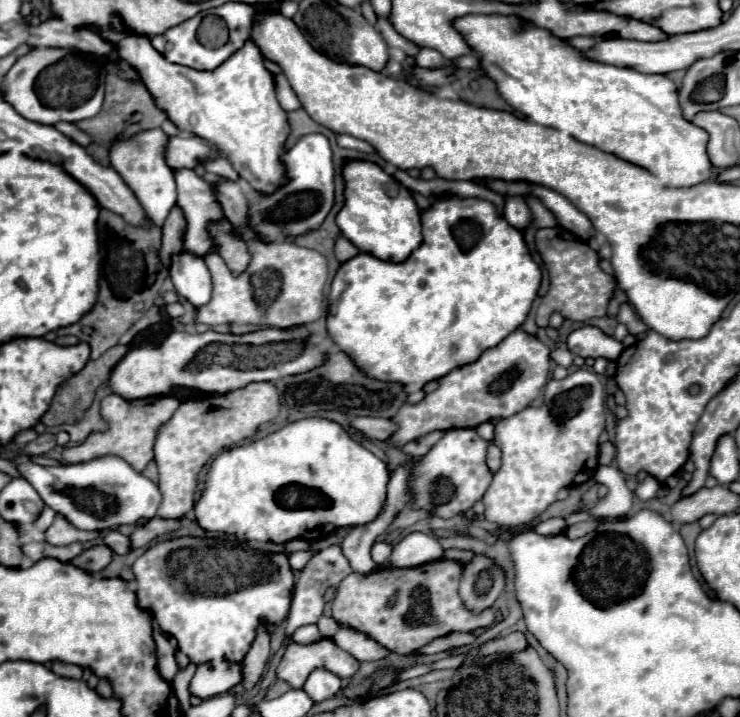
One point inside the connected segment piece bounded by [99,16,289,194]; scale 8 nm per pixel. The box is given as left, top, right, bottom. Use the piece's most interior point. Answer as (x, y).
(234, 107)

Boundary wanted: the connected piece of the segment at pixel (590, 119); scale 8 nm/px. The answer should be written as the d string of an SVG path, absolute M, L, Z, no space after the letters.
M463 16L455 20L455 28L481 58L481 68L497 82L501 96L527 120L567 132L583 144L641 166L669 188L687 188L711 178L707 132L683 118L677 86L665 74L641 74L633 68L587 60L579 50L569 48L565 40L551 36L551 32L535 26L523 28L517 16Z

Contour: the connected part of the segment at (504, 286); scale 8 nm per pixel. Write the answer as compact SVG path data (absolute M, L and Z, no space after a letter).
M437 198L431 206L431 210L425 210L421 214L421 222L423 222L423 244L403 262L403 264L393 264L393 262L385 262L385 260L377 260L371 254L359 254L355 258L351 258L349 262L341 264L341 268L337 270L333 284L331 284L331 292L329 292L329 308L327 308L327 332L333 338L333 342L339 346L339 350L347 352L347 356L351 356L351 360L355 360L355 366L365 374L365 376L373 376L375 380L387 380L387 382L399 382L403 384L403 390L407 392L407 400L411 404L417 404L423 400L425 392L423 386L431 380L439 380L445 374L449 374L451 370L465 366L465 364L473 364L485 350L497 346L503 338L507 338L513 330L517 330L529 310L531 304L537 296L539 284L541 284L541 270L539 266L533 262L525 240L523 240L523 232L513 228L511 224L507 224L505 218L497 216L497 210L491 202L487 200L477 200L477 198Z

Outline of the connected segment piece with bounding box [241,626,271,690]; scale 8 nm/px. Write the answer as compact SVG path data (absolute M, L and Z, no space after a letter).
M261 626L251 650L247 652L247 656L243 660L243 680L241 680L241 684L245 686L245 690L255 688L255 684L261 680L261 676L265 672L269 658L271 658L269 632Z

